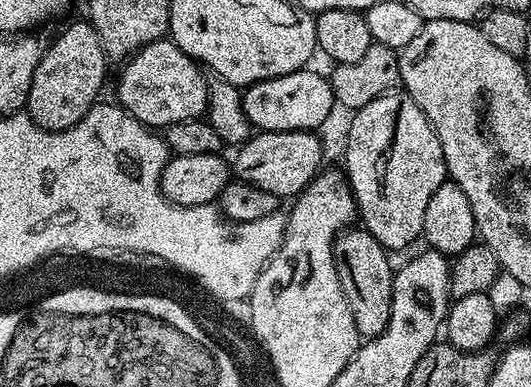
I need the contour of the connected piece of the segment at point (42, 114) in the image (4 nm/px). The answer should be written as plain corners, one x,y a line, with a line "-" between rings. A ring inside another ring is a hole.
90,21
71,22
44,49
41,60
37,64
37,72
33,72
33,84
29,84
29,96
25,113
41,128
46,130
68,130
73,128
100,101
99,93
103,90
103,81
107,78
109,59
103,51
101,36
91,27

